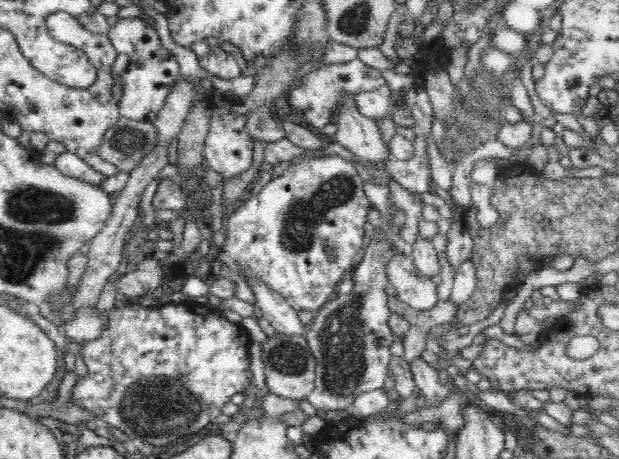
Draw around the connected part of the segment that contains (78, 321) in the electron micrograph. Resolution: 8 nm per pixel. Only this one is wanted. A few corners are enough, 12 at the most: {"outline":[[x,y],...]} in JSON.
{"outline":[[94,305],[80,307],[73,320],[58,326],[83,345],[100,338],[108,315]]}

